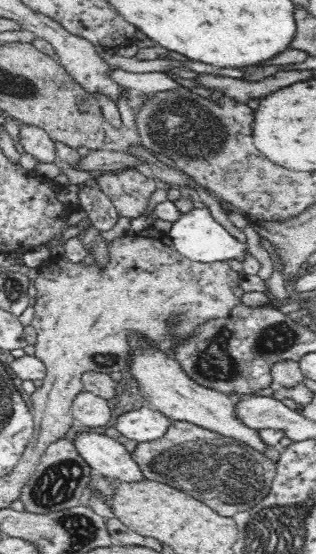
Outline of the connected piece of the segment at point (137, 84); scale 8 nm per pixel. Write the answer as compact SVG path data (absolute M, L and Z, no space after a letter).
M114 68L110 74L112 74L114 82L117 82L120 86L132 90L133 93L140 93L146 96L152 93L184 88L179 82L175 82L173 78L169 78L163 72L133 74L133 72L125 72L120 68Z

